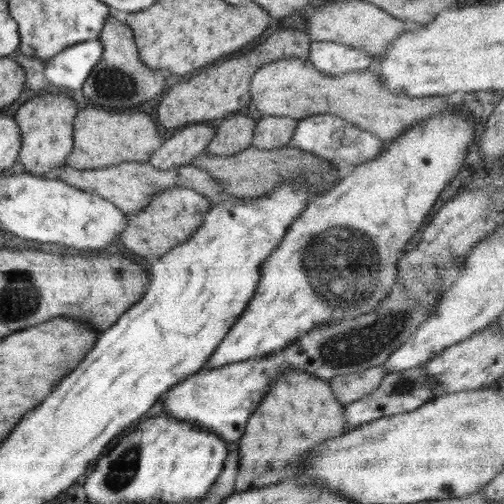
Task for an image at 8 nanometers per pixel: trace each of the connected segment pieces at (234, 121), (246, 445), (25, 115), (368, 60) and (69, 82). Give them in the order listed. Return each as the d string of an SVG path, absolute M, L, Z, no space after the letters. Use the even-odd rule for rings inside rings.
M243 113L225 118L216 128L205 153L216 156L230 156L246 150L252 144L256 121Z
M286 369L276 377L276 381L270 387L268 395L258 403L256 411L247 420L246 430L238 442L238 458L240 467L236 475L236 492L245 491L255 487L275 485L286 480L286 474L294 468L300 467L298 458L302 458L314 444L322 442L324 438L332 438L344 435L348 429L343 416L343 406L336 400L336 396L325 379L310 375L298 369Z
M40 93L36 97L24 102L14 116L19 128L22 146L18 160L24 164L24 168L32 175L49 175L49 170L55 170L58 166L65 164L66 157L72 152L73 145L73 122L79 108L66 96L50 96Z
M313 41L307 60L317 71L332 76L369 70L373 62L370 54L360 48L326 41Z
M100 39L80 42L65 48L45 62L45 77L51 86L79 90L104 52Z

